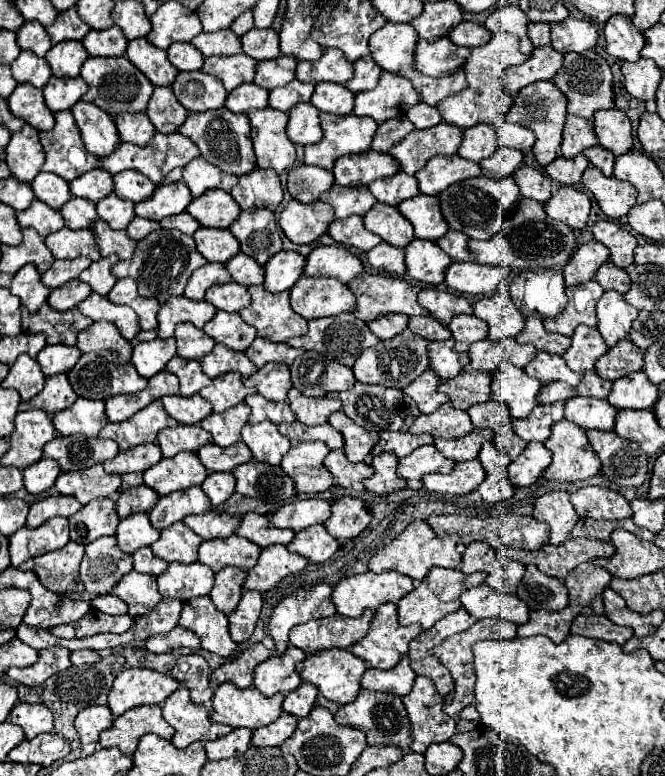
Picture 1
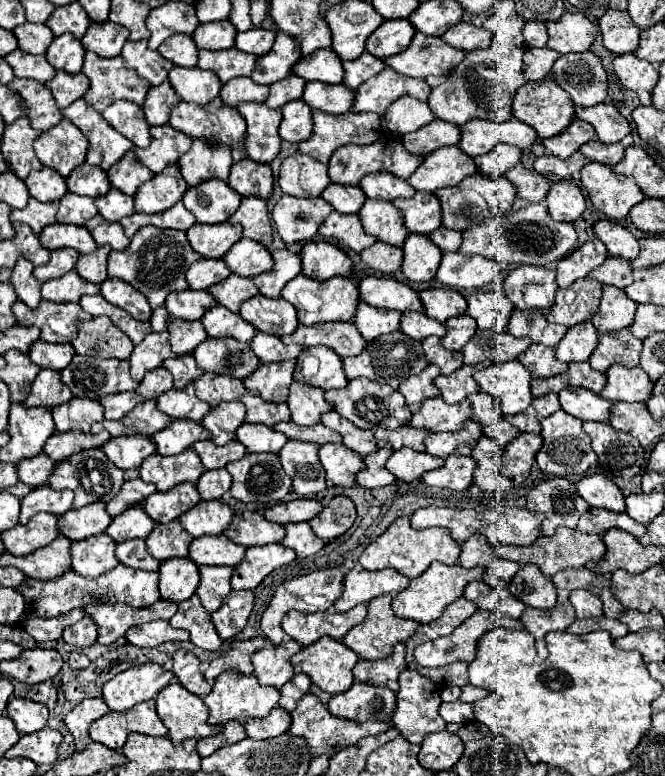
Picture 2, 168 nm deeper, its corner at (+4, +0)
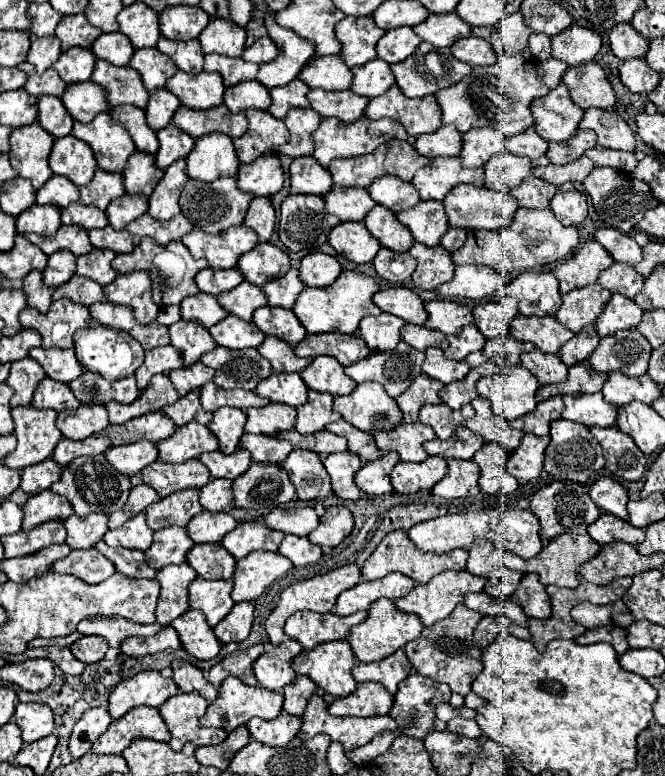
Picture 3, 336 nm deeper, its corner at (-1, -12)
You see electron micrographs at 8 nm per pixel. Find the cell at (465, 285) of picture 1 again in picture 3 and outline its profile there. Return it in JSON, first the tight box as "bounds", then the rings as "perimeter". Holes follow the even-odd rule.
{"bounds":[437,266,505,300],"perimeter":[[[457,266],[451,282],[437,288],[439,294],[453,300],[485,300],[505,284],[503,276],[487,266]]]}

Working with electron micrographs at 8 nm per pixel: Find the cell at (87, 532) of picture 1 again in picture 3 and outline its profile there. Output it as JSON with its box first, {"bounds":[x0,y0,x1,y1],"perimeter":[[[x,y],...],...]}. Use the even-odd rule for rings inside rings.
{"bounds":[65,514,107,548],"perimeter":[[[73,514],[65,520],[65,530],[69,548],[93,548],[107,532],[107,516],[91,514],[81,518]]]}

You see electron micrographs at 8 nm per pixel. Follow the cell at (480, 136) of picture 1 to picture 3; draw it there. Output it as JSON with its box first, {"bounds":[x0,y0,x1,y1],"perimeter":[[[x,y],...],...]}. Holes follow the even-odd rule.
{"bounds":[461,128,505,168],"perimeter":[[[473,128],[463,134],[461,160],[465,168],[479,168],[505,150],[505,136],[495,128]]]}

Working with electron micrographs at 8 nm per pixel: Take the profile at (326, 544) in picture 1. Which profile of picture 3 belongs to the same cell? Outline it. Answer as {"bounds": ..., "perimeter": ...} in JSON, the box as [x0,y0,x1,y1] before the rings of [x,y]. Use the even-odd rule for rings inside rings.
{"bounds":[279,536,321,566],"perimeter":[[[285,536],[285,540],[281,542],[279,554],[283,554],[285,558],[289,558],[293,562],[293,566],[307,566],[311,562],[317,562],[321,558],[321,548],[313,542],[309,542],[309,538],[299,538],[299,536]]]}

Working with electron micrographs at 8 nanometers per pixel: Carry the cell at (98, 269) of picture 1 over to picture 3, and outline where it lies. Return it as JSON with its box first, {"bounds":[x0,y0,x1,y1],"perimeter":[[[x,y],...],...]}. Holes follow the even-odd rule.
{"bounds":[77,248,117,286],"perimeter":[[[93,248],[89,254],[77,256],[77,274],[87,276],[87,278],[99,282],[101,286],[105,286],[105,284],[113,282],[117,276],[117,272],[111,268],[113,258],[115,258],[115,252]]]}

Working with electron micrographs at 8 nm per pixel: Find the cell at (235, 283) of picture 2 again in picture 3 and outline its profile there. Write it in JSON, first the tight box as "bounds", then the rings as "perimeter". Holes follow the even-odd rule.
{"bounds":[217,282,267,320],"perimeter":[[[243,282],[237,288],[233,288],[231,292],[225,292],[221,296],[217,296],[217,300],[221,302],[221,306],[229,314],[239,316],[241,320],[251,320],[253,312],[267,304],[265,292],[259,286],[253,286],[249,282]]]}

